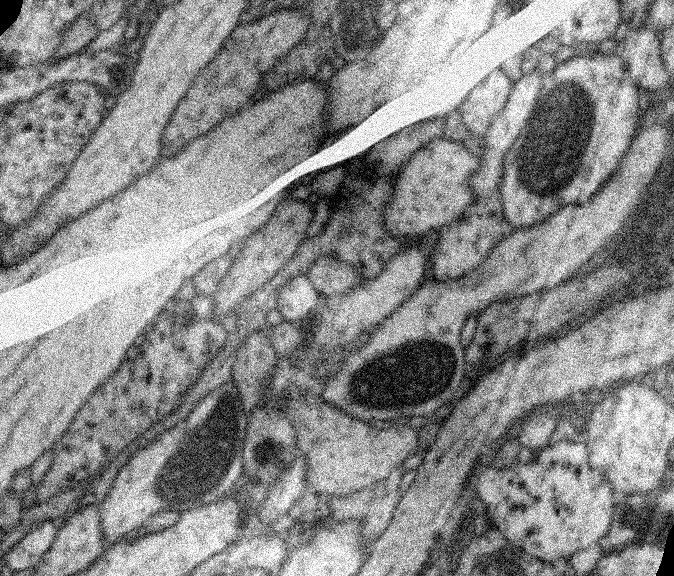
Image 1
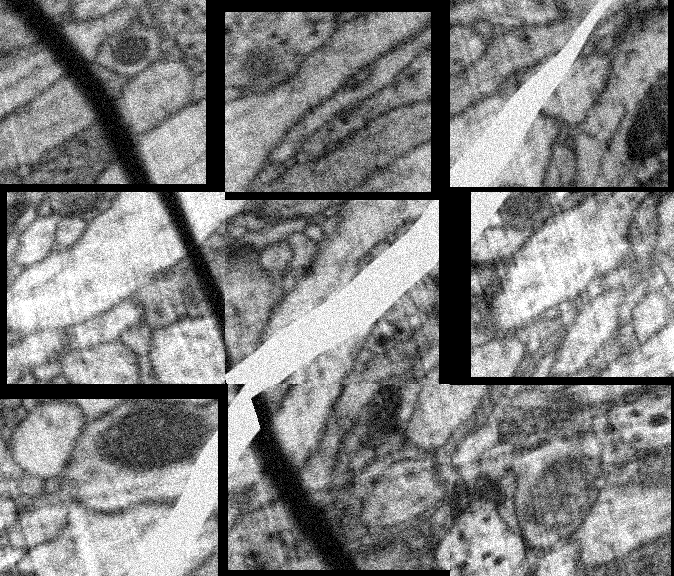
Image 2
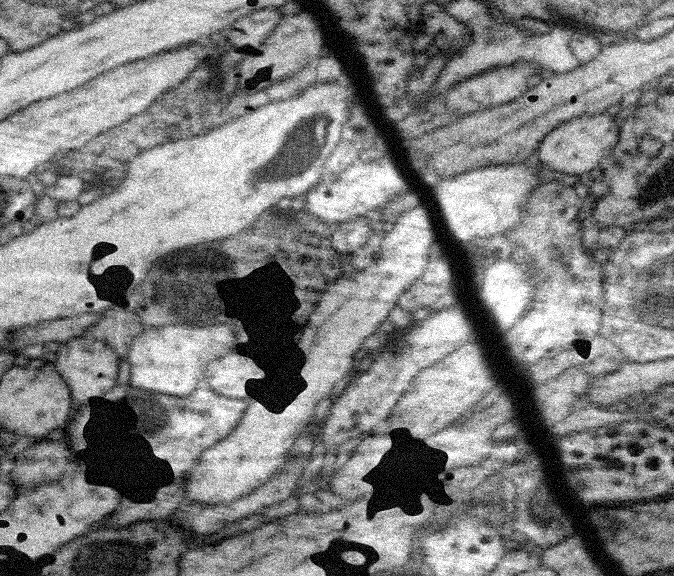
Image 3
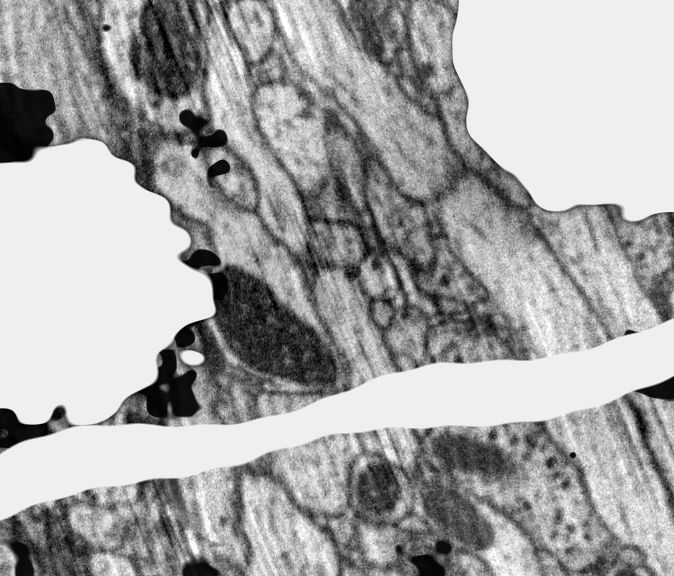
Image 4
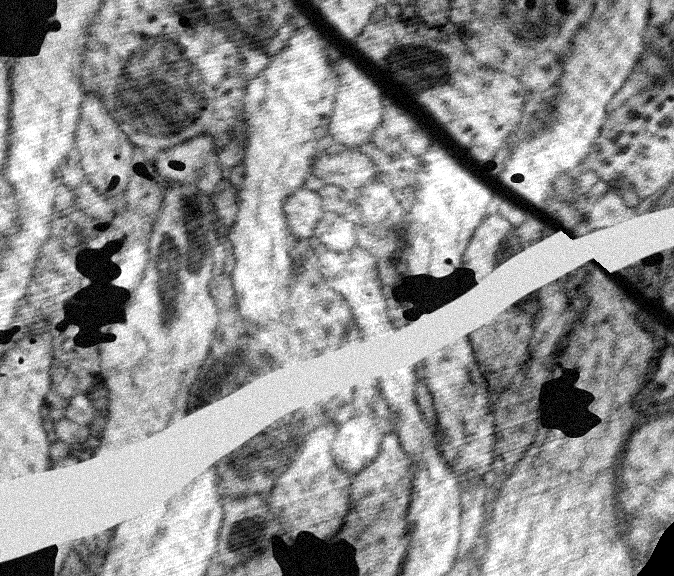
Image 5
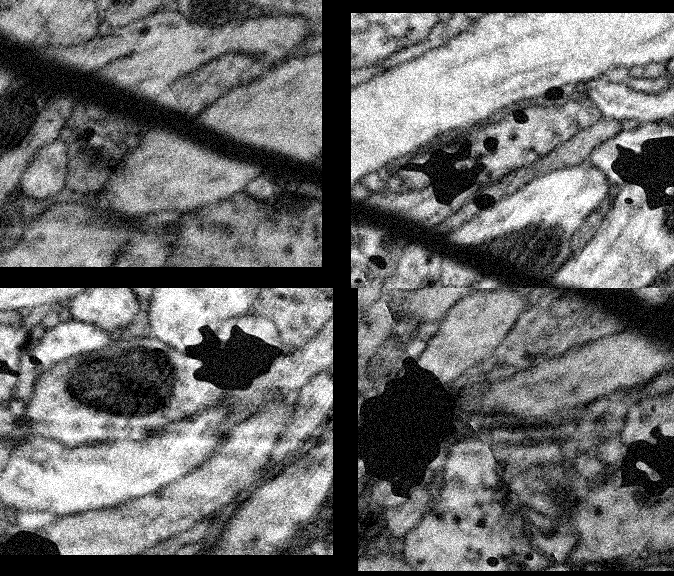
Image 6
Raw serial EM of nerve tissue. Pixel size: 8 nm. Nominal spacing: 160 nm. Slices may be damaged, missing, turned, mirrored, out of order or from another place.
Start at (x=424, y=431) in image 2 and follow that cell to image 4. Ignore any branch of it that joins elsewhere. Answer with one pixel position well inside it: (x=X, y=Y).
(x=314, y=464)

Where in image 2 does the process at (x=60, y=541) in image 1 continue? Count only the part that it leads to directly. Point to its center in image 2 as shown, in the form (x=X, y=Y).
(x=569, y=95)

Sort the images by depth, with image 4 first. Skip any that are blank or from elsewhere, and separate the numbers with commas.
4, 1, 6, 2, 3, 5

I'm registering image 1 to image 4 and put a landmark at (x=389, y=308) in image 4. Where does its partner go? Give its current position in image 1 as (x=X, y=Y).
(x=270, y=320)

